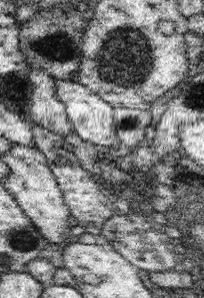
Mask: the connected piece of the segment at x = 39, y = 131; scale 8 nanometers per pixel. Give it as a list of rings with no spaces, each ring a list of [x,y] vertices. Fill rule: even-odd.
[[[33,124],[34,144],[45,155],[46,163],[58,182],[58,187],[64,195],[64,202],[70,209],[70,214],[77,218],[77,224],[83,226],[86,232],[101,236],[103,223],[114,213],[113,201],[104,195],[99,185],[82,168],[80,159],[65,141],[65,135],[53,133],[47,128]]]

